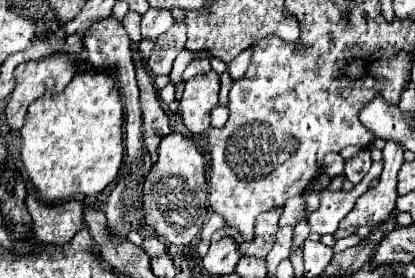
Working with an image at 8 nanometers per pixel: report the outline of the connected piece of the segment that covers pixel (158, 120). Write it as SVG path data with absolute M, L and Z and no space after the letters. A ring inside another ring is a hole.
M138 50L134 56L134 62L136 62L136 78L142 94L140 98L142 98L142 110L144 110L144 140L146 140L148 152L152 154L152 162L156 162L156 146L160 144L162 136L174 132L174 128L170 126L170 120L158 102L158 94L142 64L142 56Z

